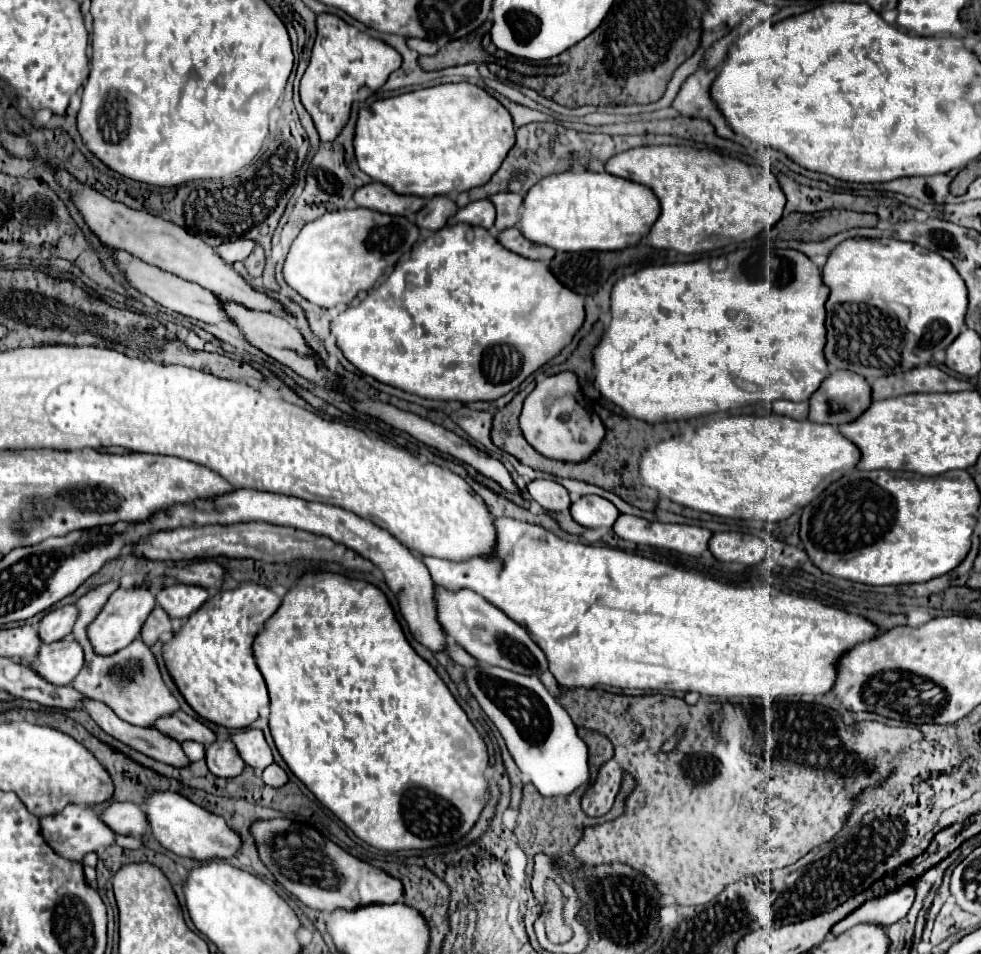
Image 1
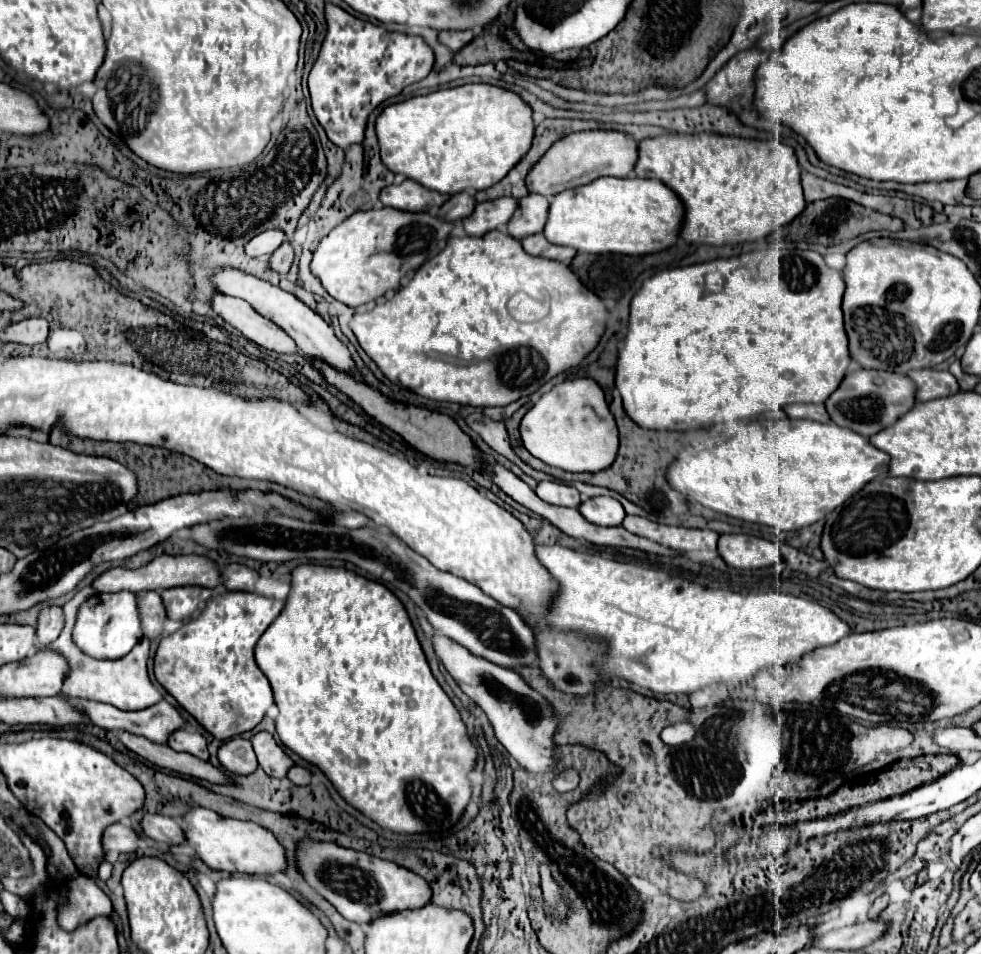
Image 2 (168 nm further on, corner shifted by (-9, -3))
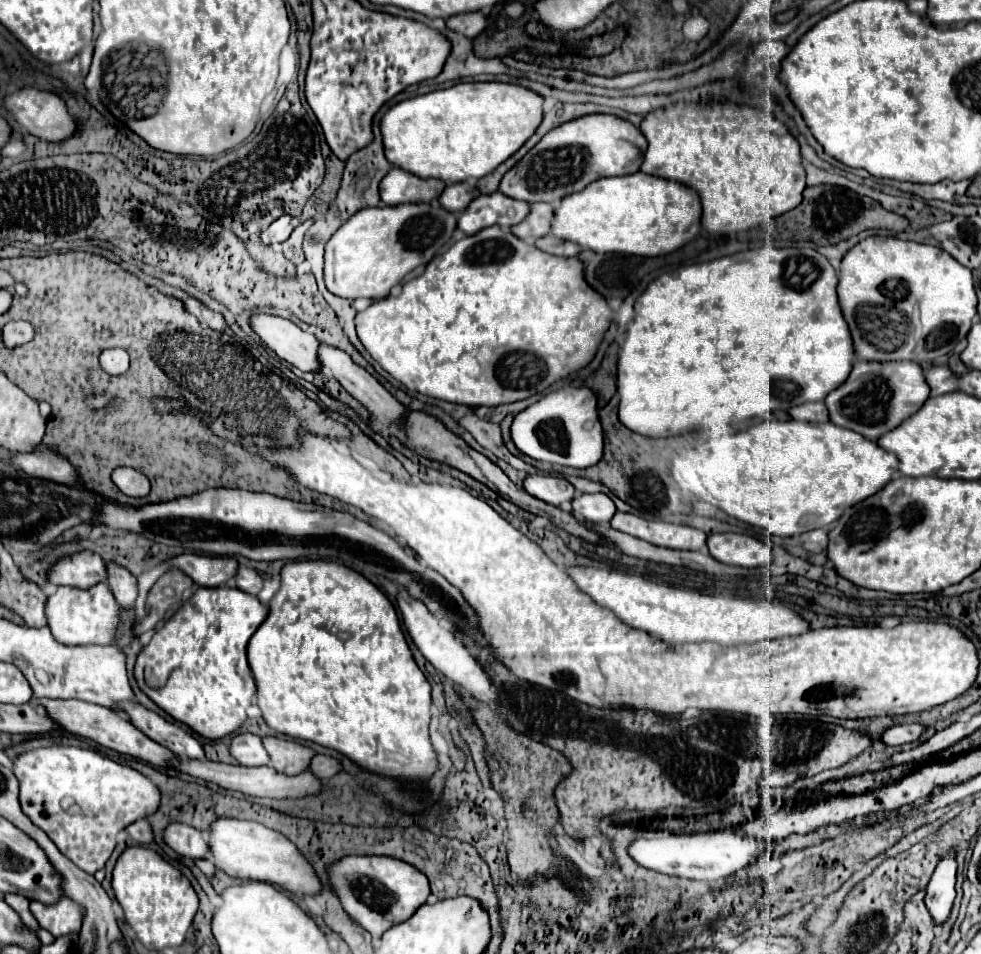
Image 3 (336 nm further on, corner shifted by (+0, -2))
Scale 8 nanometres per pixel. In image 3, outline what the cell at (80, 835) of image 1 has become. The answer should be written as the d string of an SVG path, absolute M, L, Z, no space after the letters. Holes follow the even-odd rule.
M137 820L133 822L129 828L127 828L129 836L137 842L137 844L149 844L153 842L153 830L151 830L151 824L147 820Z

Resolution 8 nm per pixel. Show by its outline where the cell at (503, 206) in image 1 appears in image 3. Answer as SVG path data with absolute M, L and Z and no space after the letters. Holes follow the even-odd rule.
M535 202L533 204L533 212L529 214L529 218L517 226L511 228L511 232L521 238L521 240L537 240L543 238L545 234L551 232L551 220L553 220L553 212L555 208L551 204L545 202Z

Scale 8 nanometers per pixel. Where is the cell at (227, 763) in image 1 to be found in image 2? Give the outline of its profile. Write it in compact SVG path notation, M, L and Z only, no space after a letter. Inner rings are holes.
M234 737L226 741L218 749L218 761L222 769L226 769L228 773L236 773L236 775L250 775L258 767L252 743L242 737Z

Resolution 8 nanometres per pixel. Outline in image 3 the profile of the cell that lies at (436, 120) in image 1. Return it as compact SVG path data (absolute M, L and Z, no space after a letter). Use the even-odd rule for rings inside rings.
M461 82L445 90L415 96L393 106L381 120L385 156L393 166L413 172L419 178L441 178L447 184L483 178L491 174L505 158L515 154L543 120L543 96L519 84L503 82Z

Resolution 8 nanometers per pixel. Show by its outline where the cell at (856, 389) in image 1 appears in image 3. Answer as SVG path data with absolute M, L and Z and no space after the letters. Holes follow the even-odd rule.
M857 360L849 380L845 384L841 384L839 388L835 388L825 398L825 404L827 404L829 418L831 418L833 424L849 428L853 432L859 432L861 436L877 442L883 434L895 430L903 420L913 416L925 404L927 398L929 398L929 386L927 386L925 372L923 372L921 364L909 362L909 360L897 360L897 362L865 362L865 360Z

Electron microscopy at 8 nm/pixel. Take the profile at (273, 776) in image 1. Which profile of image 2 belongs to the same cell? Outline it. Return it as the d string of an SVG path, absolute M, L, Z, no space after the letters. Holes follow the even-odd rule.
M290 767L288 775L286 775L294 785L308 785L310 783L310 771L304 767Z

